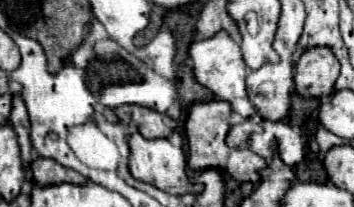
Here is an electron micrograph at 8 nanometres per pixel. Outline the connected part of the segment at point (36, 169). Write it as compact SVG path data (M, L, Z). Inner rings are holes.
M36 158L32 162L32 174L34 182L38 186L48 186L48 184L60 184L60 182L72 182L72 184L86 184L88 180L78 174L72 168L64 168L52 158Z

